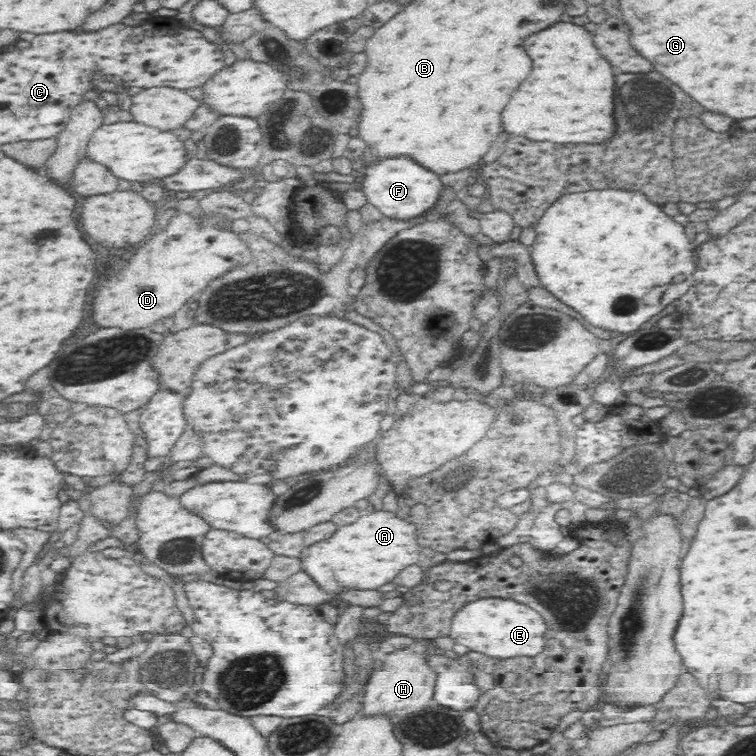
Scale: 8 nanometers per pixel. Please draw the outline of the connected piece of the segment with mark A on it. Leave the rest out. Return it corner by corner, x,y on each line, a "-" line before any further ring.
374,512
358,518
350,526
342,526
334,536
308,548
304,570
316,578
320,586
336,588
360,588
380,590
380,582
388,584
400,570
410,565
422,564
426,552
416,543
416,526
400,520
392,512

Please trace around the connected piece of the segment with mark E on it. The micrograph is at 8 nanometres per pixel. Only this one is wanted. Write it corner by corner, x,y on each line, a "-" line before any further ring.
481,598
466,603
461,609
455,608
449,637
470,651
494,658
538,657
545,652
548,632
545,617
530,606
504,598

